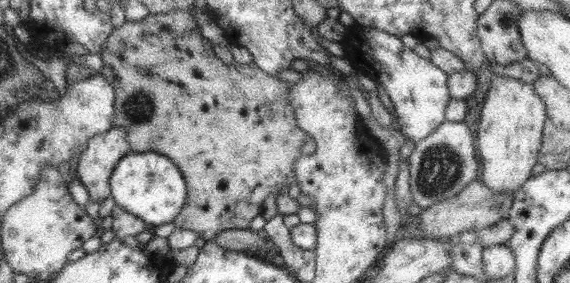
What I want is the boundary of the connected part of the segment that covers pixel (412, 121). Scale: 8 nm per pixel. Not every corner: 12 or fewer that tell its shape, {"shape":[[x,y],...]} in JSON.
{"shape":[[357,24],[354,74],[385,88],[408,142],[446,121],[448,74],[398,36]]}

